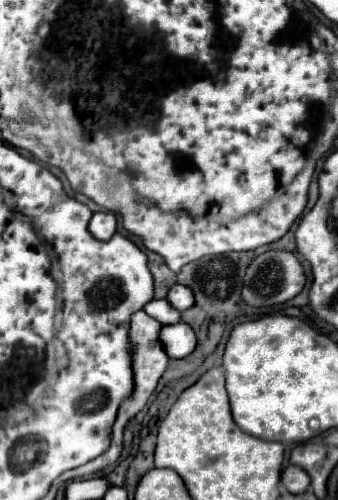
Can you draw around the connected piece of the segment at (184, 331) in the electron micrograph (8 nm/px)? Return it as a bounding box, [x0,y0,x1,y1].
[159,322,195,358]

